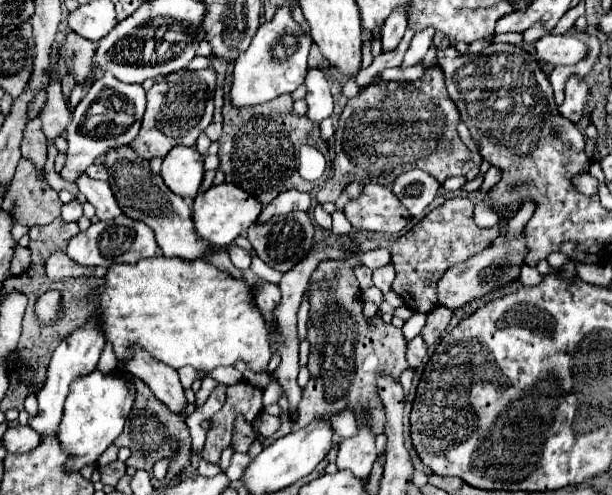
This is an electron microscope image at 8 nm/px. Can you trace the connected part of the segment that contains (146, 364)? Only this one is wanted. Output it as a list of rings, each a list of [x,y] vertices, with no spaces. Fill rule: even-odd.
[[[136,351],[134,357],[126,361],[126,365],[128,371],[132,375],[138,375],[172,413],[186,419],[184,411],[188,407],[188,399],[184,395],[184,387],[178,379],[176,369],[154,361],[146,351]]]

